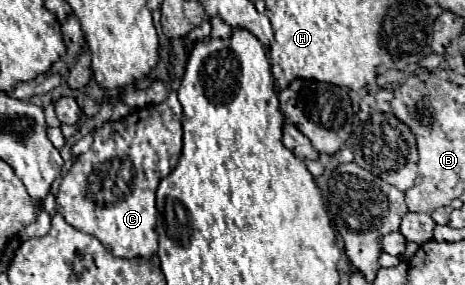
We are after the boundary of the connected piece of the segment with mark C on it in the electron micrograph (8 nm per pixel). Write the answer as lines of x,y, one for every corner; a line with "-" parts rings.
176,92
156,106
132,110
126,118
106,122
94,132
94,142
86,154
80,154
64,176
56,194
56,210
64,220
94,238
98,238
114,256
120,258
152,258
158,250
156,234
156,188
164,176
168,176
178,164
182,152
182,106

